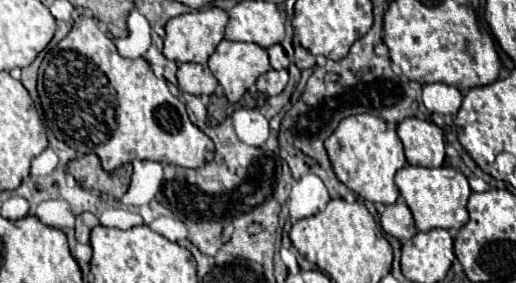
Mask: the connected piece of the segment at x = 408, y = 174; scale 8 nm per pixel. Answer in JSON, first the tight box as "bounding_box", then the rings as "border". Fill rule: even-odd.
{"bounding_box":[395,165,471,231],"border":[[[405,165],[397,171],[395,183],[397,183],[403,199],[409,205],[419,231],[429,231],[435,227],[461,229],[469,221],[465,207],[467,207],[467,199],[471,195],[471,189],[469,189],[467,177],[461,171],[457,171],[449,165],[443,165],[439,169]]]}

